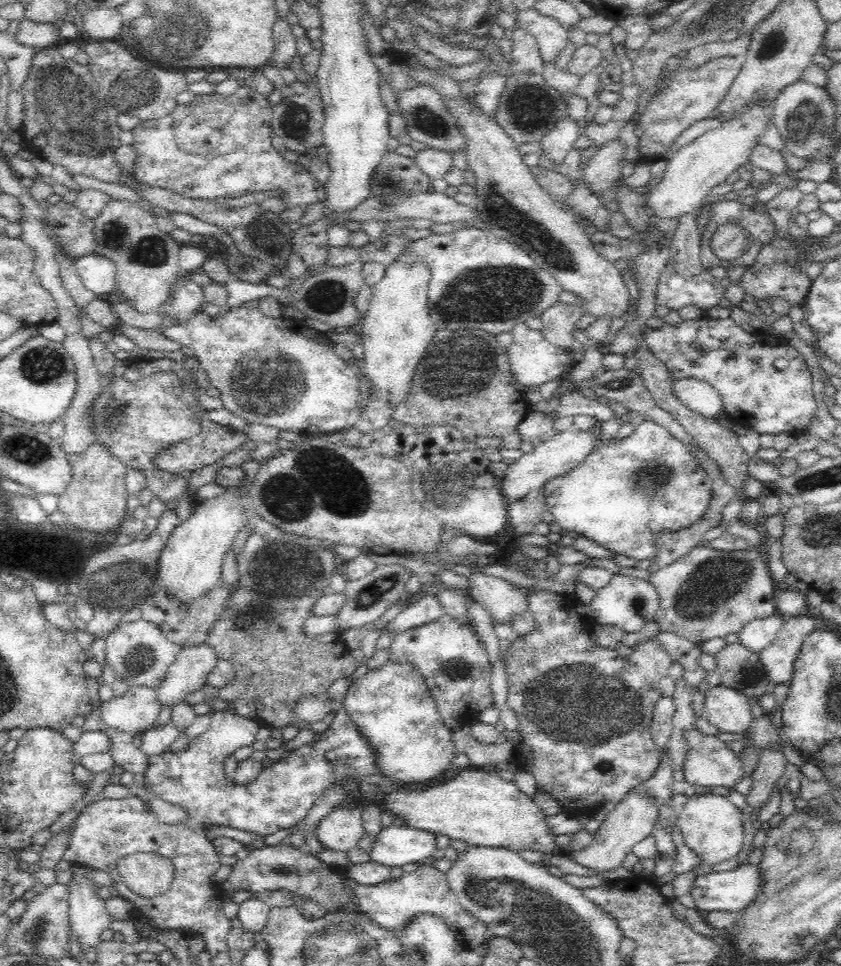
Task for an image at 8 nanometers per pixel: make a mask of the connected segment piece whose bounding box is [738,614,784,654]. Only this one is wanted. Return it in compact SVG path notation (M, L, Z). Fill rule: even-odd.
M777 614L748 624L739 633L739 644L756 654L764 651L776 639L784 620Z

